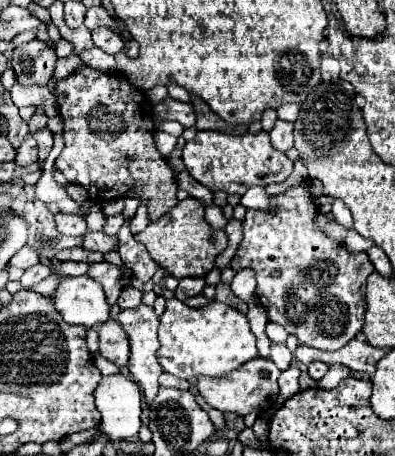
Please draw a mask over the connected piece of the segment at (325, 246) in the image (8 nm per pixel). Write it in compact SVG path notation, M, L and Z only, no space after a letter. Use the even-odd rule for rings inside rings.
M307 182L303 184L295 184L291 188L287 188L283 194L277 194L277 196L271 196L273 202L271 202L271 208L269 210L247 210L245 218L243 218L243 240L237 248L237 254L233 256L231 260L231 268L233 270L239 270L239 268L253 268L255 270L255 278L257 278L257 300L259 304L267 310L267 316L271 322L277 322L281 324L289 334L297 336L301 344L305 346L311 346L311 348L319 348L319 350L337 350L341 346L345 346L351 338L355 338L355 334L361 330L361 324L363 324L363 314L365 314L365 280L371 272L375 272L369 256L365 252L347 252L347 248L335 240L331 240L323 230L319 230L315 226L315 216L317 216L317 206L315 206L315 200L311 196L311 186Z

